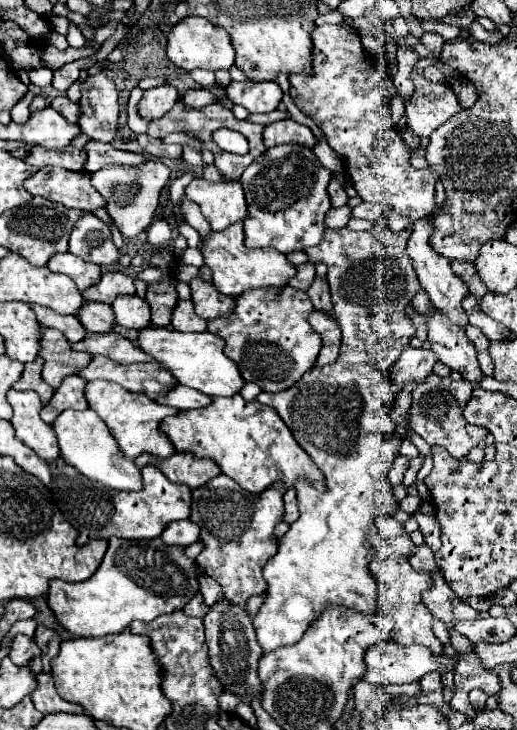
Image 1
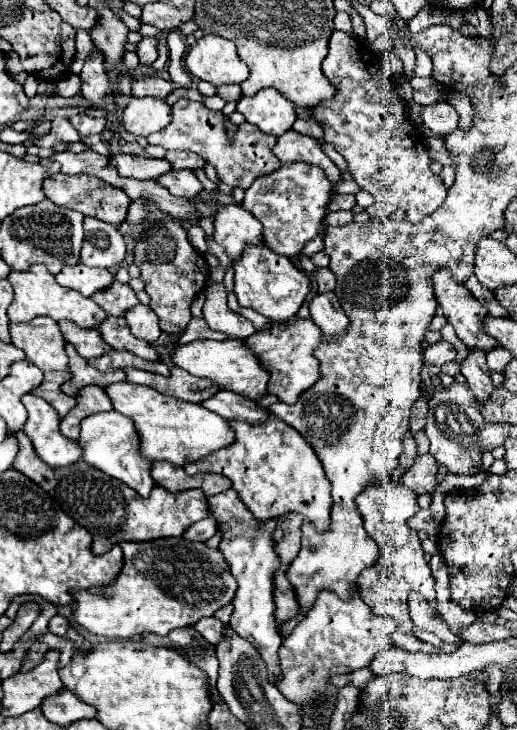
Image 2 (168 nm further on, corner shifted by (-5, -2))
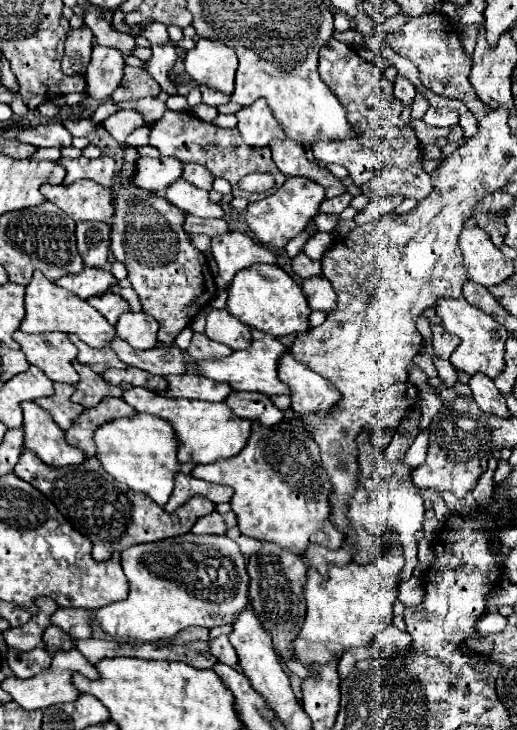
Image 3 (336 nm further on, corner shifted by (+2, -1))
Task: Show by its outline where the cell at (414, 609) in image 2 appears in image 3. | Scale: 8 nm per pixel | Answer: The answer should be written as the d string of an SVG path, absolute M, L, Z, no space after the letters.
M412 576L410 580L400 582L400 586L398 586L398 600L404 606L408 606L408 608L418 608L424 602L424 592L426 590L424 590L422 580L416 578L416 576Z

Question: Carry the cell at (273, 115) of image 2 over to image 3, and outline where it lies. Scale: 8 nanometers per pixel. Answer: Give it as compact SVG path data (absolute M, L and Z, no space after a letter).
M262 98L236 112L236 118L238 118L238 130L244 142L250 146L268 146L272 138L280 140L286 138L284 128L278 124L272 110Z

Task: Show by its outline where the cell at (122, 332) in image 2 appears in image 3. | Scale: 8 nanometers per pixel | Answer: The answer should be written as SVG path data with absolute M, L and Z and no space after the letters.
M114 336L114 340L110 342L110 348L128 366L136 366L136 368L142 368L142 370L158 374L158 376L186 372L186 362L184 362L182 350L174 344L156 346L150 350L136 350L126 340L120 340L120 336Z

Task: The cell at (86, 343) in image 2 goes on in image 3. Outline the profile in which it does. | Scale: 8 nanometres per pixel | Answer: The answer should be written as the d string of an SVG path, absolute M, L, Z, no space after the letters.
M74 334L68 336L68 338L70 338L70 340L74 342L74 346L78 348L78 360L84 362L86 366L90 366L94 372L102 374L102 372L104 372L106 368L110 368L110 366L114 366L114 368L126 368L126 364L118 360L118 356L114 354L114 350L112 350L110 346L92 348L92 346L80 342L78 336L74 336Z

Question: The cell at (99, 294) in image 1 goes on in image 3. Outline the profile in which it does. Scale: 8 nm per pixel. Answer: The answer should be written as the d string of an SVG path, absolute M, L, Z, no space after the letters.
M106 292L106 294L102 294L102 296L92 296L92 298L88 298L88 302L98 310L98 312L102 312L104 314L104 318L110 322L110 324L116 324L118 322L118 316L122 314L122 312L128 312L130 310L130 306L128 306L128 302L120 296L120 294L114 294L114 292Z

